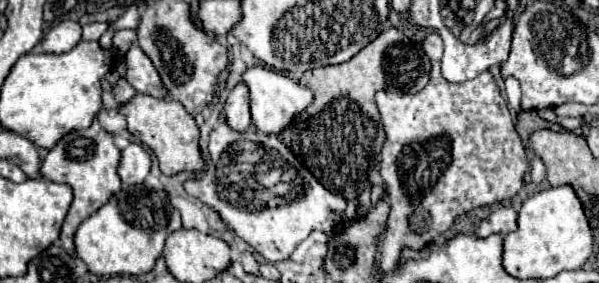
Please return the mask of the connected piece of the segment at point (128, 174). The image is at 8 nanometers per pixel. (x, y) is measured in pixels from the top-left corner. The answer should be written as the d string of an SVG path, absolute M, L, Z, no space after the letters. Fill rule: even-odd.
M129 144L121 152L121 166L119 176L125 184L141 184L151 170L151 156L141 144Z

